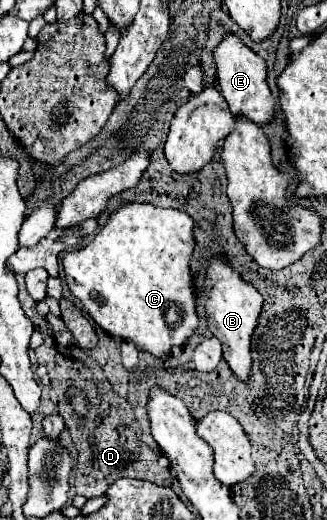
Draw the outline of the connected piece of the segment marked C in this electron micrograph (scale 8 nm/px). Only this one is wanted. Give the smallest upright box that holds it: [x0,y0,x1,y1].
[63,202,197,356]

